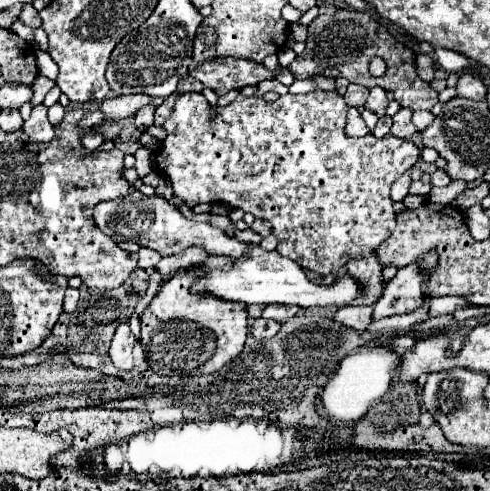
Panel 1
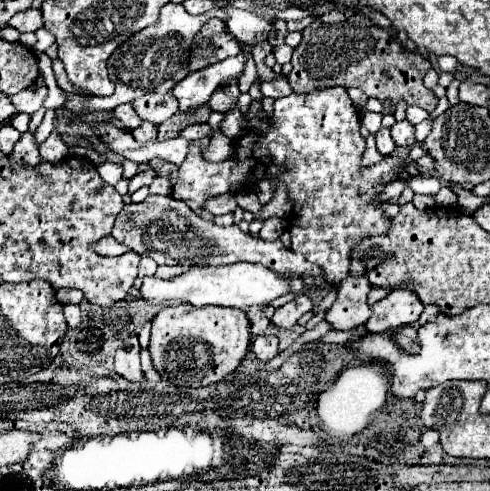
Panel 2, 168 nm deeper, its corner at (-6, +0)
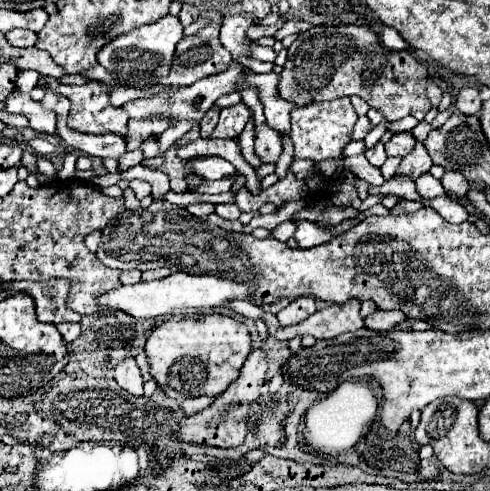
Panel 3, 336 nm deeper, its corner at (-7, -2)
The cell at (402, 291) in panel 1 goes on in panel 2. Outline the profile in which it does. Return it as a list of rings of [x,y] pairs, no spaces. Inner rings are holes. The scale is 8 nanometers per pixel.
[[[393,290],[381,302],[371,306],[371,318],[367,320],[369,332],[387,332],[417,322],[423,312],[423,304],[411,290]]]

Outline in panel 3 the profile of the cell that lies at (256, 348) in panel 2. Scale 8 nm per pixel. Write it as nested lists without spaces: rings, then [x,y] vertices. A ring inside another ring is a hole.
[[[252,350],[248,360],[242,366],[240,376],[228,386],[228,390],[224,394],[220,394],[214,404],[194,416],[190,416],[188,420],[184,420],[180,424],[180,430],[174,432],[176,438],[186,440],[186,442],[196,442],[196,444],[212,444],[212,446],[222,446],[222,448],[232,448],[244,442],[246,436],[246,414],[248,414],[248,406],[260,396],[260,386],[264,384],[266,378],[266,370],[268,370],[268,356],[264,350]]]

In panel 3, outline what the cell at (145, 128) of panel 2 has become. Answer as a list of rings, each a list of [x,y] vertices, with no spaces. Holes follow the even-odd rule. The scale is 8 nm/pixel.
[[[136,148],[136,150],[130,150],[130,152],[126,152],[124,154],[124,158],[120,158],[120,168],[122,170],[128,170],[128,168],[132,168],[132,166],[138,166],[140,162],[142,162],[142,158],[144,158],[144,154],[142,154],[142,148]]]

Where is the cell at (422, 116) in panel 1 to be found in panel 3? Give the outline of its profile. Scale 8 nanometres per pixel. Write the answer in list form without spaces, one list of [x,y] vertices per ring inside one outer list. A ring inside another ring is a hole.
[[[406,116],[406,118],[400,118],[400,120],[396,120],[396,122],[388,122],[388,130],[392,130],[394,134],[396,134],[396,132],[412,132],[412,128],[414,128],[416,124],[418,124],[416,118]]]

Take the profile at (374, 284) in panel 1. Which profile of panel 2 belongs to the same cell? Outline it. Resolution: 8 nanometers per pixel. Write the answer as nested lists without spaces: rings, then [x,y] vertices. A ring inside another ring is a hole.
[[[349,276],[339,284],[337,298],[325,314],[325,320],[331,324],[333,330],[353,330],[367,322],[367,316],[371,316],[371,308],[367,304],[369,290],[371,284],[365,276]]]

